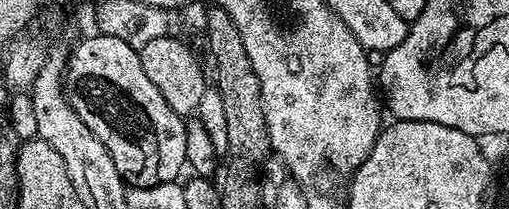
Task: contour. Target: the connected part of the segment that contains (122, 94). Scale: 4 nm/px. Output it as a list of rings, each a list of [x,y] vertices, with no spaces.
[[[93,34],[80,38],[80,43],[70,48],[67,56],[67,70],[63,73],[63,93],[69,105],[81,121],[89,127],[89,133],[109,149],[117,173],[123,175],[124,184],[131,187],[156,187],[162,183],[174,183],[185,171],[187,162],[185,153],[185,135],[187,124],[184,116],[169,109],[169,101],[161,97],[157,85],[149,81],[145,69],[141,69],[141,57],[138,50],[117,37]]]

